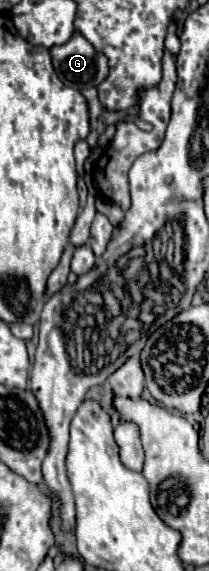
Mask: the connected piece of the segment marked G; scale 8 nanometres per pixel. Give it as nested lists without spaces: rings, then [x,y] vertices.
[[[73,34],[61,46],[53,46],[51,58],[59,80],[75,90],[95,88],[109,74],[105,54],[97,52],[81,34]]]

